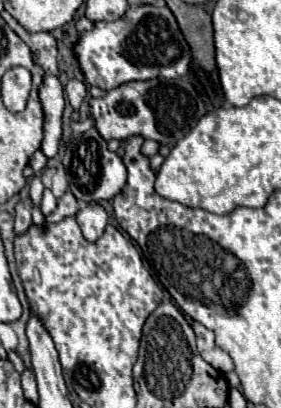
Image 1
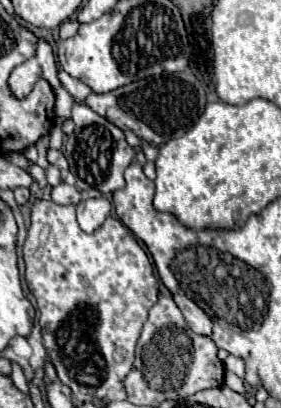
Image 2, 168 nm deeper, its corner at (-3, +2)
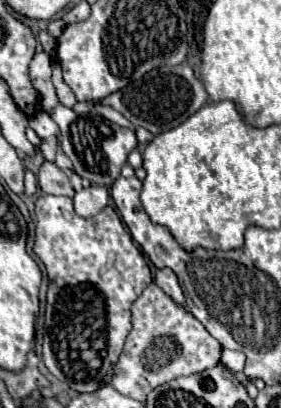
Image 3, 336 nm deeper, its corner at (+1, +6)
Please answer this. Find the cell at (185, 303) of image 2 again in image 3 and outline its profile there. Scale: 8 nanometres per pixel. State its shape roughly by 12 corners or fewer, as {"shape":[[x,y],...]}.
{"shape":[[167,267],[155,269],[155,283],[175,303],[185,305],[177,275]]}

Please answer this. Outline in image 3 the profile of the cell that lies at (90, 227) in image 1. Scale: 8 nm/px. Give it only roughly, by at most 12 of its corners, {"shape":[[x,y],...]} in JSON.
{"shape":[[103,185],[77,191],[75,211],[93,217],[109,203]]}

